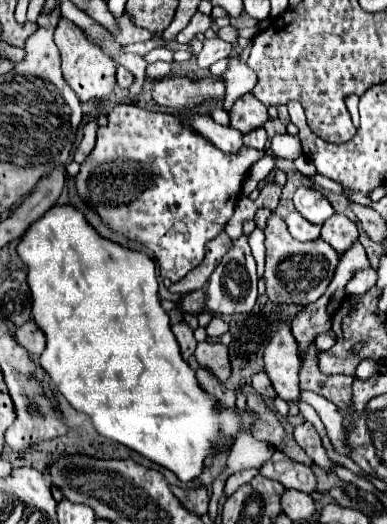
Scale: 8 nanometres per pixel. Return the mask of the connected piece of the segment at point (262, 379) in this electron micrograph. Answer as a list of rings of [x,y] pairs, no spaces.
[[[258,372],[258,374],[252,376],[252,386],[254,386],[254,390],[258,394],[268,396],[268,398],[276,398],[276,392],[274,392],[274,388],[270,384],[270,378],[264,372]]]

